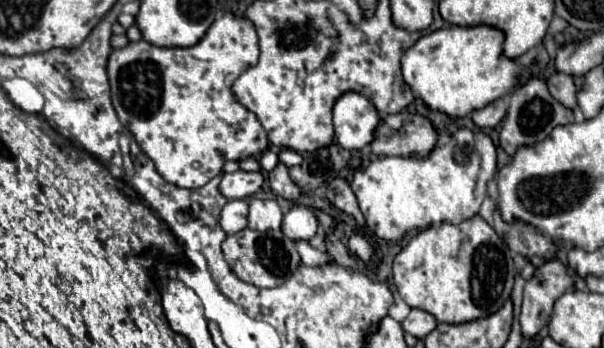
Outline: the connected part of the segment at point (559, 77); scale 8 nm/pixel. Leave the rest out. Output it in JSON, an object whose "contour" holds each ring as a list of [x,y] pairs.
{"contour":[[[555,73],[549,81],[549,91],[551,95],[561,103],[565,105],[567,109],[575,109],[577,107],[577,99],[575,99],[575,85],[573,85],[573,79],[565,73]]]}

